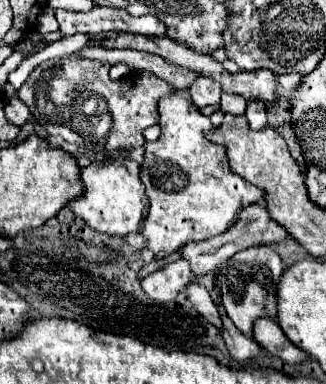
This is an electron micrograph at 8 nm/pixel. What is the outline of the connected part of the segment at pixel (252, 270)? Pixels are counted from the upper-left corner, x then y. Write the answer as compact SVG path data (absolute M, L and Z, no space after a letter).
M256 245L250 249L238 251L226 263L222 263L218 277L216 277L220 291L222 291L222 307L226 309L232 323L246 337L254 337L252 327L254 327L256 319L260 319L260 317L276 319L278 317L278 309L276 309L278 291L276 289L278 289L278 279L282 277L282 273L284 273L284 267L282 267L278 253L266 245Z

